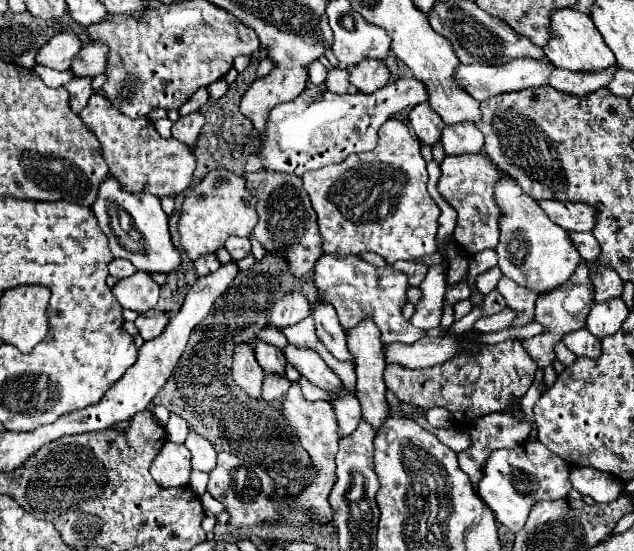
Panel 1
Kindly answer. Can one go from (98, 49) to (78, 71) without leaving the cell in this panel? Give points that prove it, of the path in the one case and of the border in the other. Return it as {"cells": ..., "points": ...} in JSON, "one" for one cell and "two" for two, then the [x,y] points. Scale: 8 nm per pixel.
{"cells":"one","points":[[88,61]]}

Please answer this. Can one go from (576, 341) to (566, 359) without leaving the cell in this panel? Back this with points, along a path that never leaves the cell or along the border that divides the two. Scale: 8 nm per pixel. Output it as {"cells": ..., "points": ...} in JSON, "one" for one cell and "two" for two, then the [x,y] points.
{"cells":"two","points":[[562,341],[577,357]]}

